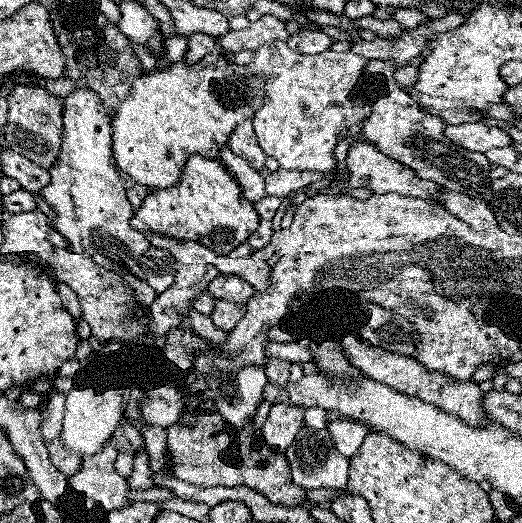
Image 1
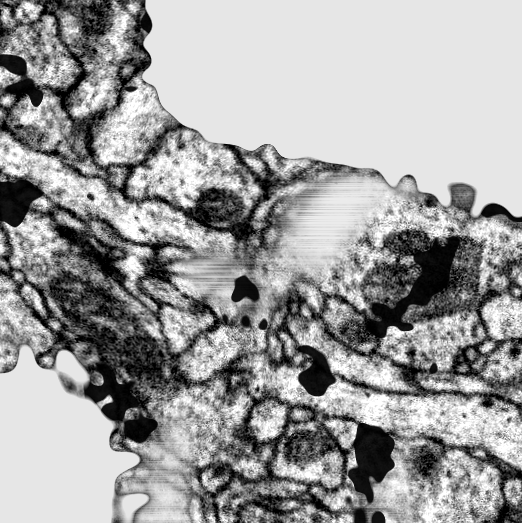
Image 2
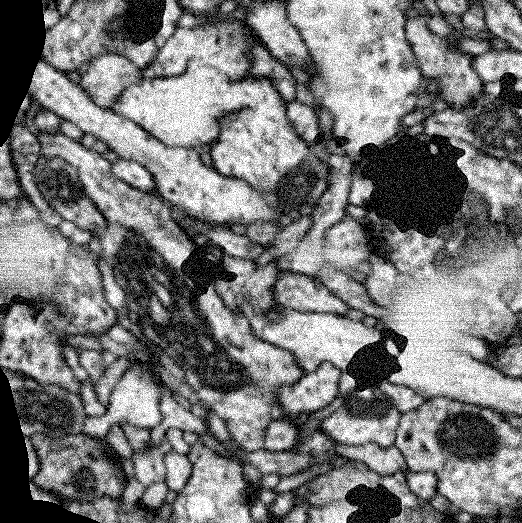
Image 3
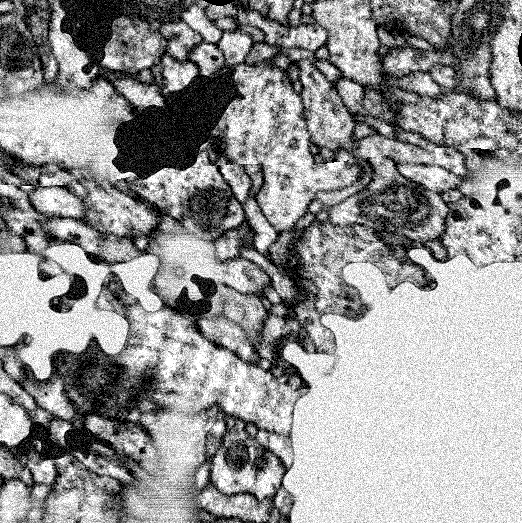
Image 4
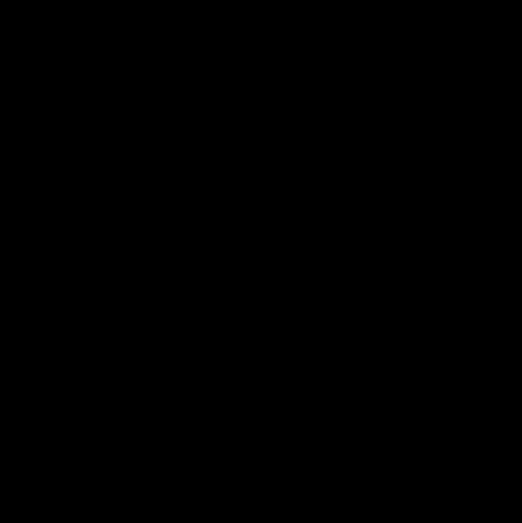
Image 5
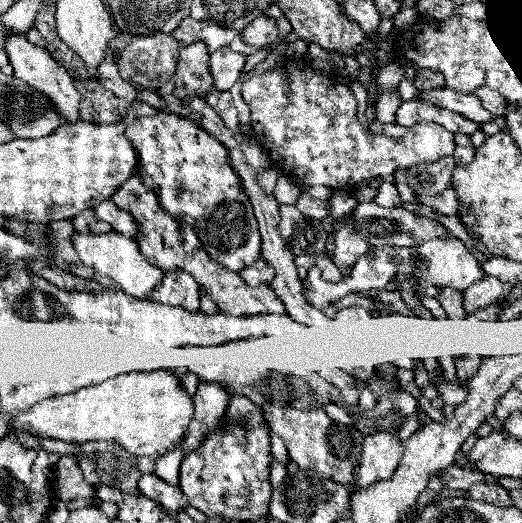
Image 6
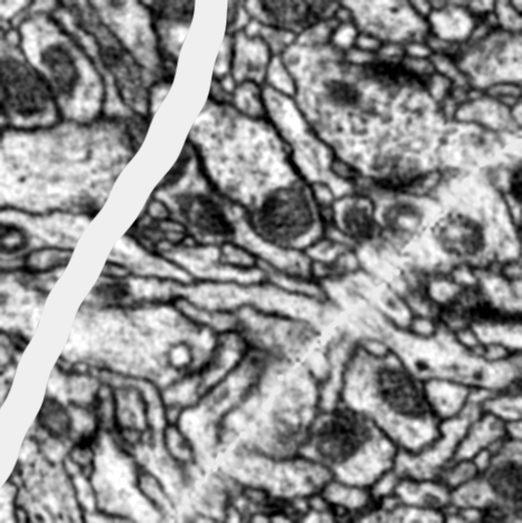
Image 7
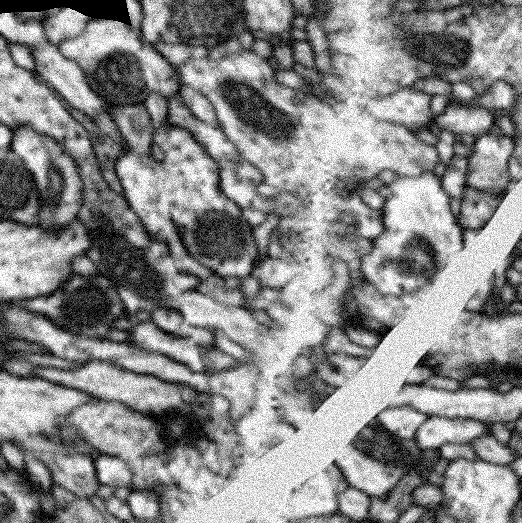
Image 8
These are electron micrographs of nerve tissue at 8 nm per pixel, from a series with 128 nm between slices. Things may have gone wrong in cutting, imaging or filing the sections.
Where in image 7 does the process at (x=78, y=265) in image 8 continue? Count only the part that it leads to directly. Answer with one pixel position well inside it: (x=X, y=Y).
(x=156, y=209)

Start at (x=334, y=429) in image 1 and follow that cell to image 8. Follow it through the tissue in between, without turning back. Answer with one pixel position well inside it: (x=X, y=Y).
(x=403, y=421)

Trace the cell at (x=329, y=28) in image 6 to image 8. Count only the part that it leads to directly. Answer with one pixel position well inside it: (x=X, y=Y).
(x=267, y=8)

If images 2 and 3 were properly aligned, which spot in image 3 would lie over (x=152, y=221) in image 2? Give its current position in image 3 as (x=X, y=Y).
(x=233, y=203)

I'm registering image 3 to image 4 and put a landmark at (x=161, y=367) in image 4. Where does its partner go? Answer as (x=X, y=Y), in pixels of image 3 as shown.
(x=263, y=340)

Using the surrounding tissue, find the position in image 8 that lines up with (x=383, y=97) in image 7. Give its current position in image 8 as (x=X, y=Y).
(x=301, y=121)

